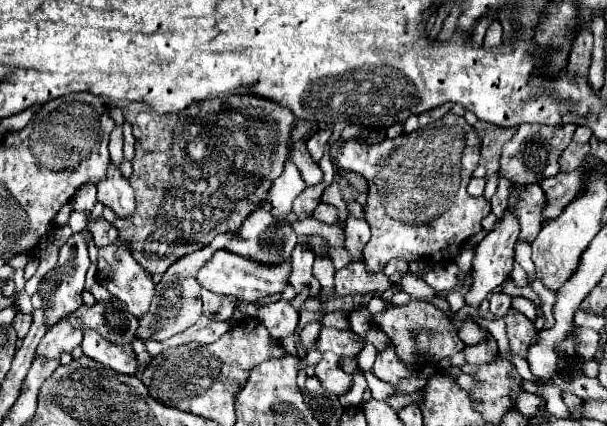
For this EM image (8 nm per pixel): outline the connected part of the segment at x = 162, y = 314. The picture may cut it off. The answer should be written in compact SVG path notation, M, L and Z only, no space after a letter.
M236 232L220 234L218 236L218 246L214 246L214 244L212 246L204 246L204 248L196 250L194 254L180 258L176 262L176 266L172 264L172 270L166 270L162 274L162 280L156 284L156 294L154 294L154 300L152 300L152 310L148 310L148 314L144 318L140 318L140 340L148 340L148 338L164 340L164 338L170 338L170 336L174 336L178 332L184 332L186 328L196 324L196 320L202 316L202 300L200 300L202 286L198 284L196 274L208 262L208 258L212 258L216 248L218 250L224 248L234 236L236 236Z

